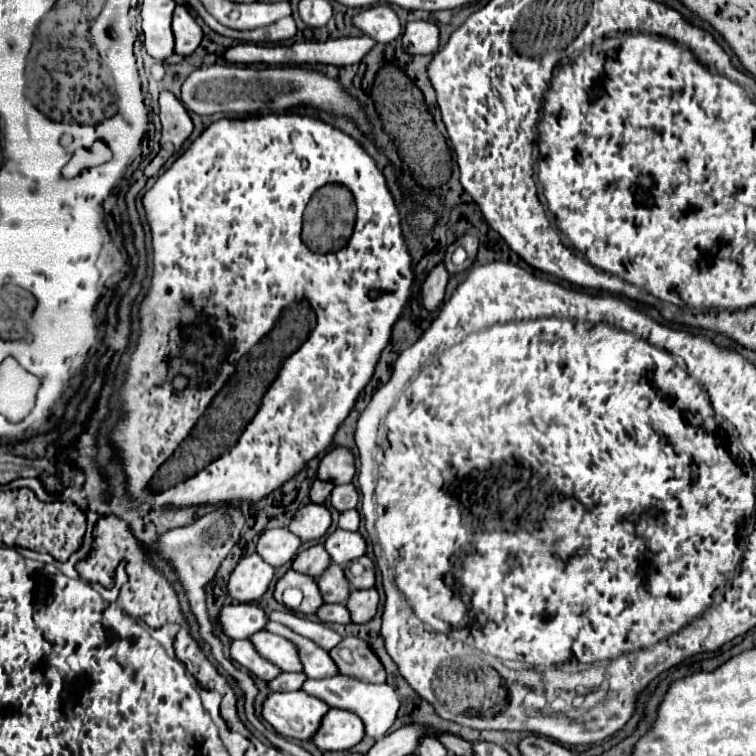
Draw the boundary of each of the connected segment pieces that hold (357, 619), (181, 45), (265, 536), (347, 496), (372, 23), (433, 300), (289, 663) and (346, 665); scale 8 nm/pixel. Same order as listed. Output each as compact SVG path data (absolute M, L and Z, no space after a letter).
M374 587L364 591L354 589L348 597L348 611L352 615L352 623L368 623L376 615L378 603L380 603L380 595Z
M178 5L174 9L174 21L172 21L172 31L176 37L176 47L174 51L182 57L192 55L198 45L204 39L204 31L198 25L198 21L190 15L190 11L186 9L186 5Z
M276 527L262 533L256 553L272 567L280 567L298 553L300 545L302 545L300 537L296 537L290 529Z
M348 483L348 485L336 485L334 491L332 491L332 495L330 495L330 503L340 513L348 511L348 509L354 509L358 505L358 491L356 491L356 487L352 483Z
M374 5L358 13L354 17L354 25L378 43L390 43L404 33L404 25L390 5Z
M438 265L430 271L428 279L424 281L422 285L422 305L424 309L428 311L434 311L442 299L444 299L444 289L446 289L446 283L448 283L448 271L444 269L444 265Z
M260 631L254 633L250 641L254 643L254 647L262 657L278 665L282 671L302 671L300 655L296 653L296 647L292 647L288 639L270 631Z
M344 637L340 645L336 645L330 651L330 657L336 661L338 671L342 675L360 677L362 681L370 681L370 683L386 681L384 665L380 665L380 659L376 657L374 649L364 639Z

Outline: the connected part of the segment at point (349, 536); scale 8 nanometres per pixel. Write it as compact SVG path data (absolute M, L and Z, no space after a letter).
M336 529L324 543L332 561L338 565L346 565L366 553L366 541L358 531L342 531Z

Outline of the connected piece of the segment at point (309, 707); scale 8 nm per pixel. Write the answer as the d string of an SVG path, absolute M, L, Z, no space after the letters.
M304 691L270 693L262 705L262 717L276 729L276 733L290 739L310 741L320 729L328 705L318 697L310 697Z

